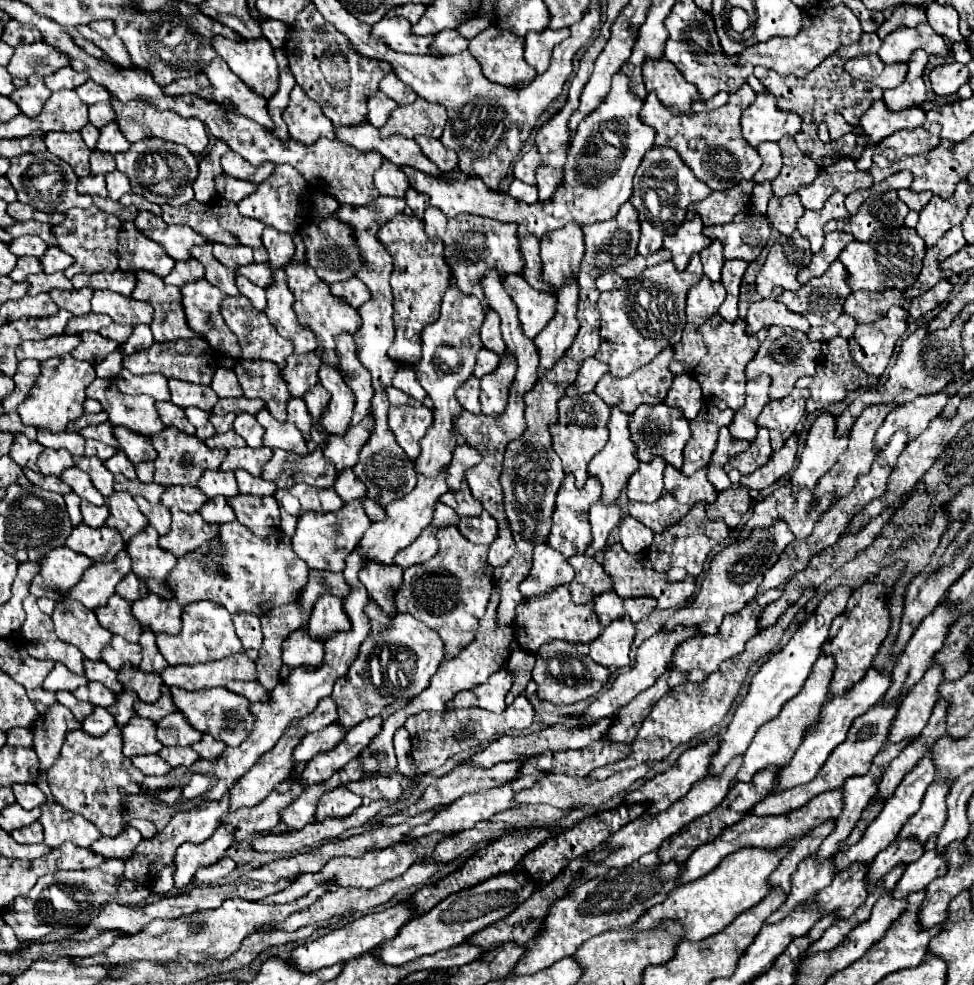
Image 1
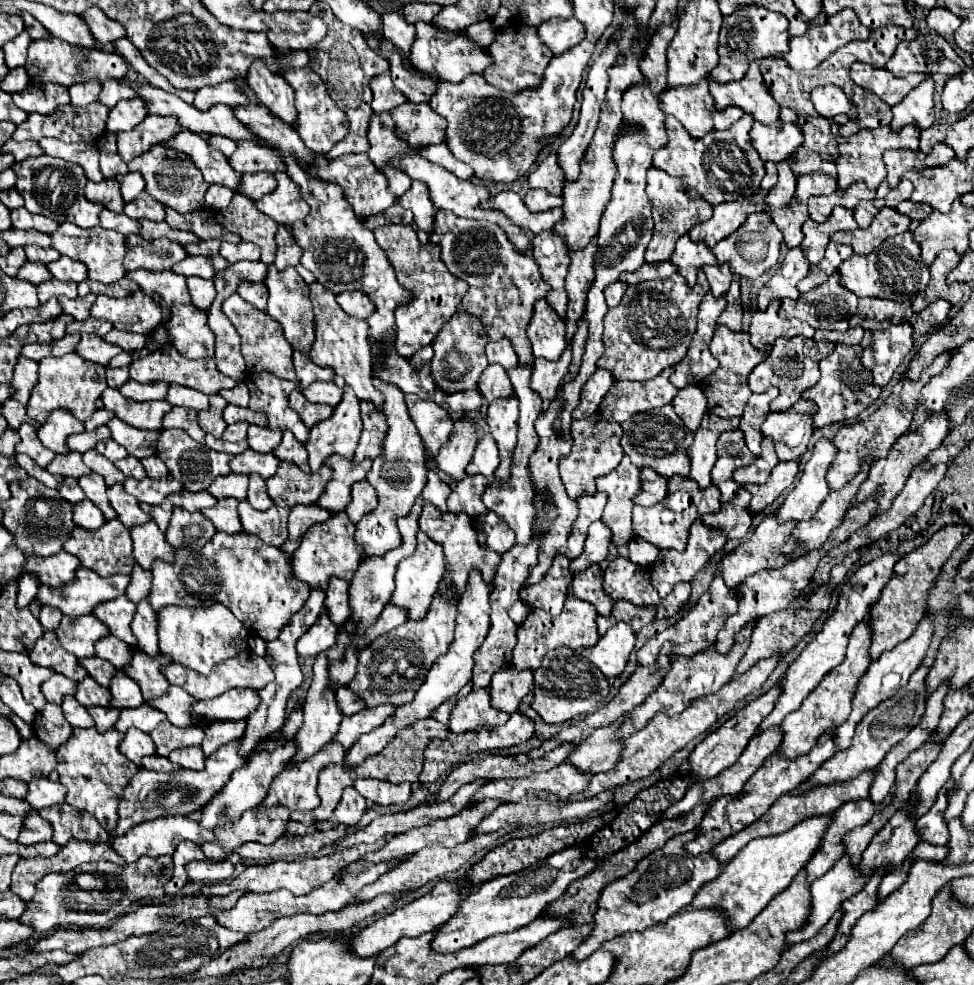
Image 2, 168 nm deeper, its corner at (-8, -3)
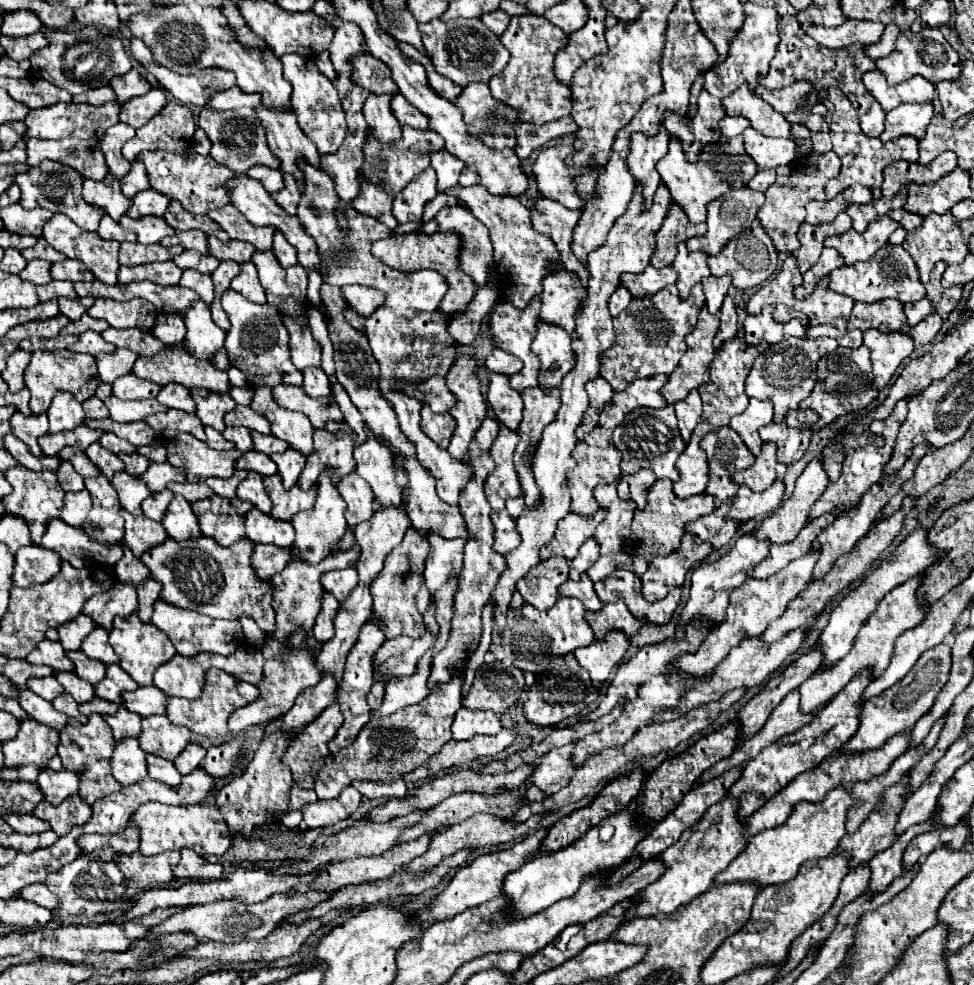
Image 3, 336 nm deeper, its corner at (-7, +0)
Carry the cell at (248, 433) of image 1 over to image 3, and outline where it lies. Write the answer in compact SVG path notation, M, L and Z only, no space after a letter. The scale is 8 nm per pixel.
M252 432L252 440L254 440L254 450L262 452L262 454L274 454L274 452L286 452L288 444L284 444L282 440L276 440L276 436L272 434L260 434L260 432Z

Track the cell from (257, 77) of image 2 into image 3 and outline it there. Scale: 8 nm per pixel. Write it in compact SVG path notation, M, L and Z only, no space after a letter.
M260 106L258 110L260 122L266 128L268 146L274 156L280 160L280 170L294 176L298 188L304 192L304 174L298 166L298 162L312 164L314 168L320 168L320 154L316 152L316 146L304 136L300 126L296 124L294 112L276 112Z

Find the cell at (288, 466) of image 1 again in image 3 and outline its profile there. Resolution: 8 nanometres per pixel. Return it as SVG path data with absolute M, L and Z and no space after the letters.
M270 476L264 478L264 486L268 496L274 502L272 508L272 516L278 520L290 520L292 514L300 512L300 510L310 510L314 506L314 498L316 492L300 492L300 488L292 488L288 492L284 492L282 484L280 484L280 476Z

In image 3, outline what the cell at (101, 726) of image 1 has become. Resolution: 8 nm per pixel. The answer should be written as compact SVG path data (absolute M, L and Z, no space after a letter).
M94 696L90 702L84 702L84 704L80 704L78 708L80 708L80 712L86 714L86 716L90 716L92 712L112 714L112 712L116 712L116 710L120 708L120 704L112 704L112 702L104 700L104 698L100 698L100 696Z

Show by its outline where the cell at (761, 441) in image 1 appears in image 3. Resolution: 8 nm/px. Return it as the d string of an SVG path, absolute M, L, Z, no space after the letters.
M764 442L762 452L756 458L756 462L750 468L746 468L744 472L736 472L736 476L732 476L732 480L736 484L748 486L752 492L762 492L768 486L772 486L772 482L778 478L776 464L778 464L776 462L776 444Z

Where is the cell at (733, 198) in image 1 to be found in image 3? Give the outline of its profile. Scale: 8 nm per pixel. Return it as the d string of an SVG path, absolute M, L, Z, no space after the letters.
M747 186L730 190L728 194L712 200L712 202L708 204L708 208L706 208L706 210L708 210L708 216L706 216L708 232L706 232L704 236L698 236L698 238L688 240L688 242L686 242L688 250L690 250L690 252L702 250L702 252L706 252L706 254L710 254L710 256L718 254L718 252L728 244L728 240L736 238L740 232L744 232L744 230L754 222L756 212L758 212L758 208L760 208L762 204L764 204L764 194L751 190Z

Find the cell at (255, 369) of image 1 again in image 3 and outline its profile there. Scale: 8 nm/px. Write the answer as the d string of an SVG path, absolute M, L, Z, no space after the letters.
M256 388L254 390L252 408L272 422L272 434L276 438L288 442L290 448L298 450L304 456L314 452L314 446L312 446L314 428L312 428L312 424L308 424L308 416L280 408L272 400L270 388Z

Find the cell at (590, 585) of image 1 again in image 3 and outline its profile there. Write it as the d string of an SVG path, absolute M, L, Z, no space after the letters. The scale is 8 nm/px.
M580 576L580 580L566 580L562 586L560 586L560 596L572 596L572 598L578 598L586 610L592 610L592 612L598 612L602 608L602 602L600 598L596 596L594 592L594 584L592 580L588 580L588 576Z

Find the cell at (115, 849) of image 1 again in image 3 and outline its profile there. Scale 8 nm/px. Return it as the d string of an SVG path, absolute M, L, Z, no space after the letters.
M148 802L136 810L132 822L140 828L140 852L144 852L144 856L162 854L166 850L182 850L182 848L190 848L198 856L204 854L222 856L230 848L230 830L216 804L168 806L160 802Z

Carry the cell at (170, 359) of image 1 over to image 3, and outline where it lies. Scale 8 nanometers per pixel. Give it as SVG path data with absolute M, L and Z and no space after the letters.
M182 346L166 348L164 352L158 352L156 356L150 356L150 358L138 358L132 374L138 378L144 378L144 380L150 380L158 386L166 386L170 382L176 382L186 388L208 388L212 392L230 390L230 382L228 382L226 372L216 372L216 368L212 368L212 364L208 364L204 360L196 360L194 356L188 356L188 352Z

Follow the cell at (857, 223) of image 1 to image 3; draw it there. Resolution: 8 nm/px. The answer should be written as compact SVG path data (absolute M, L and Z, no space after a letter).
M878 216L876 220L872 220L866 232L860 234L856 230L848 230L840 236L830 236L828 240L824 240L824 246L838 250L844 258L844 264L852 266L856 262L870 260L876 254L876 250L880 250L888 242L890 234L896 228L898 224L892 218Z

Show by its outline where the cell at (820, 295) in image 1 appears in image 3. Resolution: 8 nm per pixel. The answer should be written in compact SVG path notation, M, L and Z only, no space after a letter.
M820 280L812 296L800 300L792 308L792 316L798 318L806 328L818 324L832 324L838 330L846 330L848 316L852 312L852 302L848 296L840 296L828 290L828 280Z

